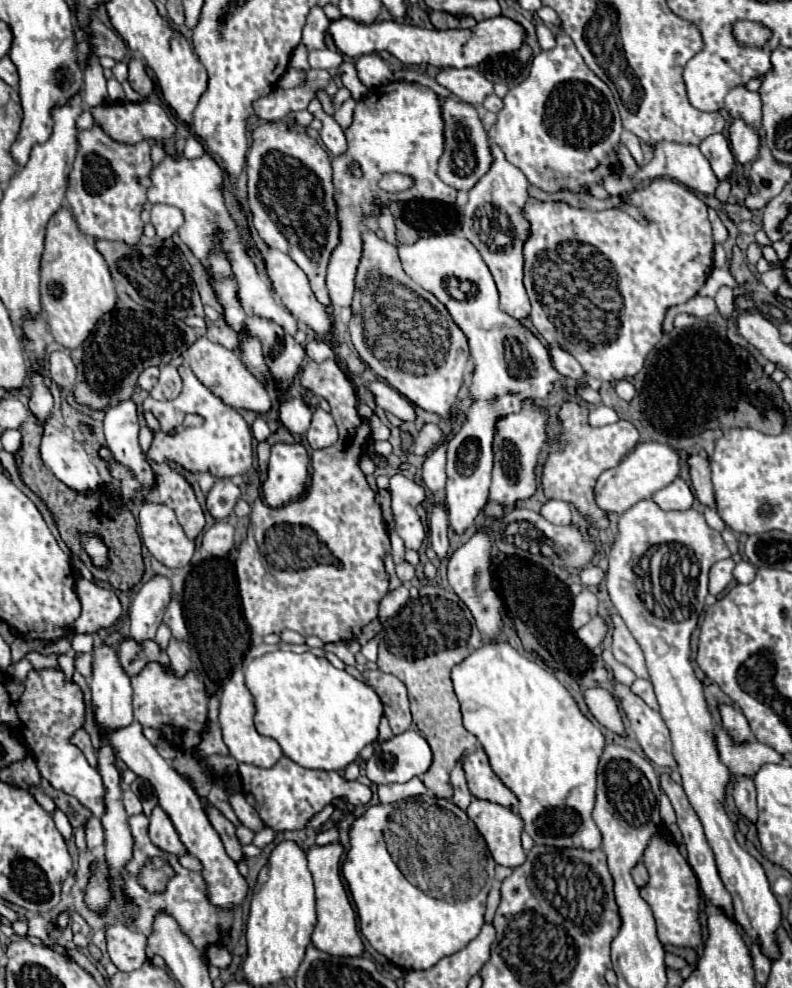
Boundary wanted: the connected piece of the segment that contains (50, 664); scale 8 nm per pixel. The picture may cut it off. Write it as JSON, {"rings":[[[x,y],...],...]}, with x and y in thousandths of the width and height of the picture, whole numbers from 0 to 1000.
{"rings":[[[38,660],[38,662],[33,662],[33,666],[40,670],[40,674],[43,674],[45,678],[53,678],[53,676],[73,676],[73,670],[71,670],[71,662],[63,662],[63,664],[53,664],[53,662]]]}

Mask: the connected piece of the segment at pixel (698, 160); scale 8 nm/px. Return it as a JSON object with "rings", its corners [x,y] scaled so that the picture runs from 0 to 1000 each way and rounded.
{"rings":[[[836,144],[826,152],[826,160],[806,174],[808,182],[826,182],[826,180],[846,180],[874,194],[902,198],[909,182],[896,170],[896,164],[886,158],[881,148],[854,146],[854,144]]]}

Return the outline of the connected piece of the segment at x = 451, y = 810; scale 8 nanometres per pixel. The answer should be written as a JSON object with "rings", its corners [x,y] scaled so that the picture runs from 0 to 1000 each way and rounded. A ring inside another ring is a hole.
{"rings":[[[545,804],[530,806],[530,812],[520,810],[523,808],[500,812],[495,814],[495,818],[487,814],[467,816],[465,822],[444,834],[442,860],[437,872],[432,874],[432,885],[452,919],[455,943],[472,957],[472,962],[508,982],[540,982],[561,968],[586,962],[606,945],[606,939],[611,937],[614,907],[624,895],[626,873],[620,866],[616,867],[614,856],[598,856],[596,862],[588,862],[588,852],[598,852],[598,848],[604,848],[606,854],[611,852],[588,822],[583,822],[573,814],[563,814],[563,818],[558,818],[553,814],[553,808]]]}

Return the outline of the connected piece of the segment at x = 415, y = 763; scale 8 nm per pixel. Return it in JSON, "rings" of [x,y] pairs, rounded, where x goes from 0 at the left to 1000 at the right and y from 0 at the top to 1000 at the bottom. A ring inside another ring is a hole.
{"rings":[[[515,739],[495,745],[472,759],[462,775],[462,785],[472,794],[515,791],[523,785],[533,785],[543,773],[545,759],[540,751],[523,739]]]}

